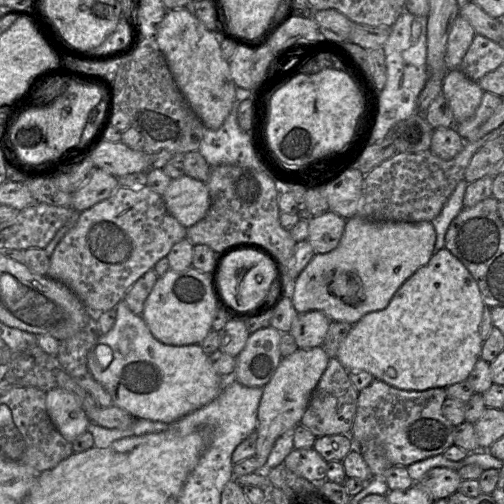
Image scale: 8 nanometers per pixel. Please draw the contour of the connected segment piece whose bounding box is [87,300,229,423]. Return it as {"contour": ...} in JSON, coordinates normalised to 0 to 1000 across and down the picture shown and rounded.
{"contour":[[[246,595],[228,613],[232,631],[224,651],[196,669],[173,706],[177,736],[218,782],[226,806],[272,831],[341,839],[433,786],[454,750],[423,734],[415,704],[395,683],[325,683],[304,667],[282,627],[266,623]]]}

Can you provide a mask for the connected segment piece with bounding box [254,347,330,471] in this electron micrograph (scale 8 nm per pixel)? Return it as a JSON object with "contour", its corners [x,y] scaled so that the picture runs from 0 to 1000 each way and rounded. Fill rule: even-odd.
{"contour":[[[637,688],[591,690],[583,700],[560,708],[544,744],[522,768],[520,790],[512,806],[510,877],[504,903],[512,919],[510,933],[526,933],[530,909],[548,873],[569,853],[595,841],[619,778],[643,740],[653,712]]]}

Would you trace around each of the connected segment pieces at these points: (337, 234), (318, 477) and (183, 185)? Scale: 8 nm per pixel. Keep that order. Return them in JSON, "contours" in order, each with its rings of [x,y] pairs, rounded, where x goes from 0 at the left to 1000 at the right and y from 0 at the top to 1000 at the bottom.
{"contours":[[[[659,419],[613,431],[609,476],[625,504],[651,502],[671,488],[685,442],[683,433]]],[[[623,889],[581,891],[563,911],[567,927],[619,958],[647,952],[649,915]]],[[[371,347],[341,355],[321,389],[333,419],[369,452],[403,435],[417,411],[409,363]]]]}

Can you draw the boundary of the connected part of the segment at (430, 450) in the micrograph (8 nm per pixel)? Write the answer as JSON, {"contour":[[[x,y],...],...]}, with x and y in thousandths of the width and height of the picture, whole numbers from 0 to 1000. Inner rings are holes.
{"contour":[[[740,752],[710,778],[708,812],[694,867],[704,887],[734,869],[752,869],[774,923],[802,925],[879,901],[901,881],[901,847],[881,825],[883,770],[841,776],[798,774]]]}

